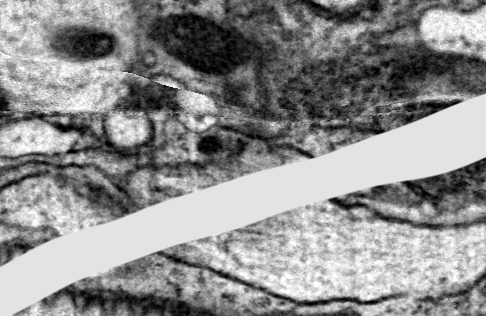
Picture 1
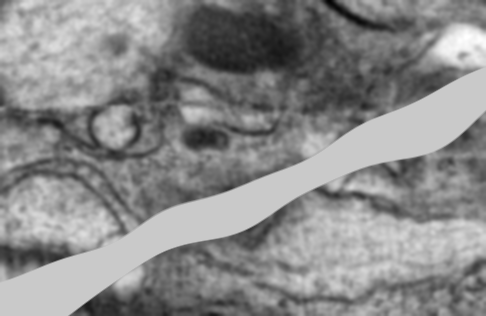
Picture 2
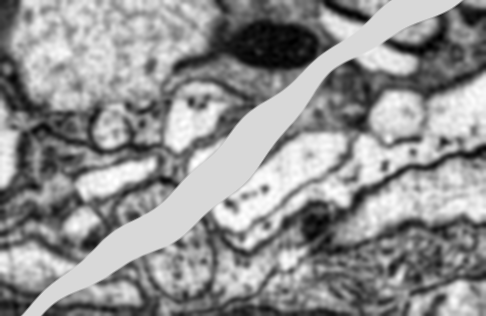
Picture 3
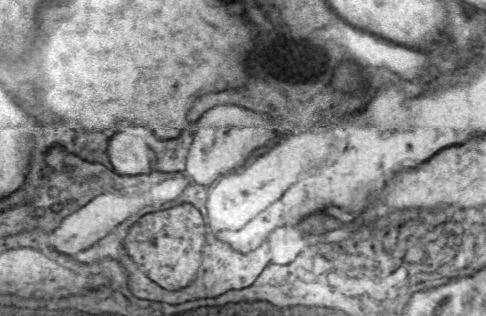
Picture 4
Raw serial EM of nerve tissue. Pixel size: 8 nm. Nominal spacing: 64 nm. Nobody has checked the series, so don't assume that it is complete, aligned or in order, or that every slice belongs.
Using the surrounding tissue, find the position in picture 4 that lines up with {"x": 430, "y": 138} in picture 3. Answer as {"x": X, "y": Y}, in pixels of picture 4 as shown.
{"x": 425, "y": 130}

